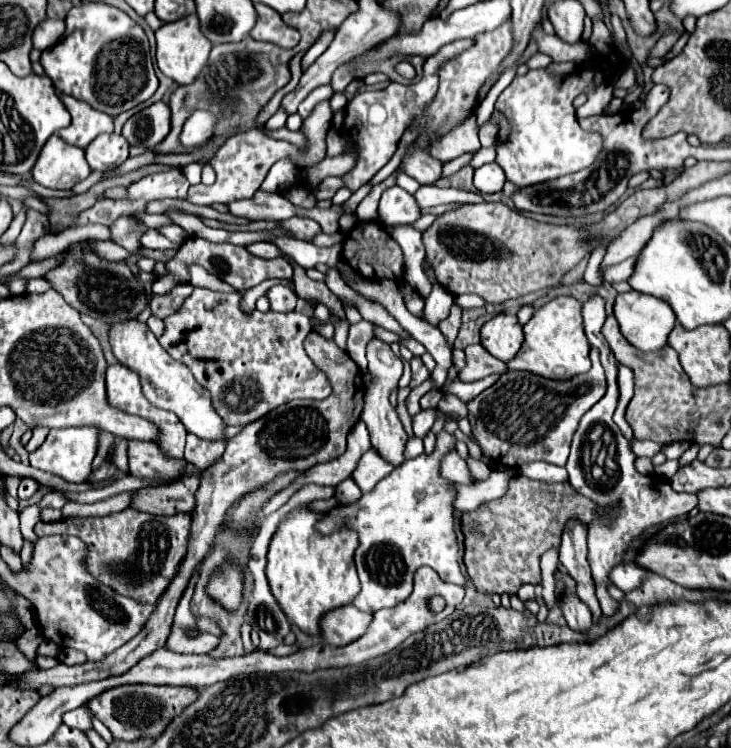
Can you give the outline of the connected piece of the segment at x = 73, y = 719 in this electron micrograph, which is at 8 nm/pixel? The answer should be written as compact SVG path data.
M81 706L81 708L75 708L73 712L67 712L63 716L63 722L69 726L69 728L77 728L81 732L87 732L93 728L91 724L91 712L87 706Z

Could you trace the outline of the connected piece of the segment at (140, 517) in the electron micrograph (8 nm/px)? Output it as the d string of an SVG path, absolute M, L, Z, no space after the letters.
M125 508L123 512L103 518L63 518L59 522L39 522L35 526L35 534L69 534L81 538L89 550L87 570L95 574L101 584L113 586L117 594L125 594L137 602L157 604L187 554L189 522L191 518L187 514L151 516L135 508Z

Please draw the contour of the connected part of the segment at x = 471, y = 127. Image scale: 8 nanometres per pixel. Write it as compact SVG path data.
M473 114L473 118L465 118L465 122L457 126L457 130L449 130L449 134L445 134L445 138L437 142L437 146L429 146L427 150L429 154L433 154L433 158L437 158L443 164L465 152L477 152L481 148L477 130L477 114Z

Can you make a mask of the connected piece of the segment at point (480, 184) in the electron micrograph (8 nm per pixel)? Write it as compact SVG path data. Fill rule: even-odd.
M495 162L485 164L475 170L475 188L479 192L485 192L485 194L501 192L503 184L505 184L505 172Z

